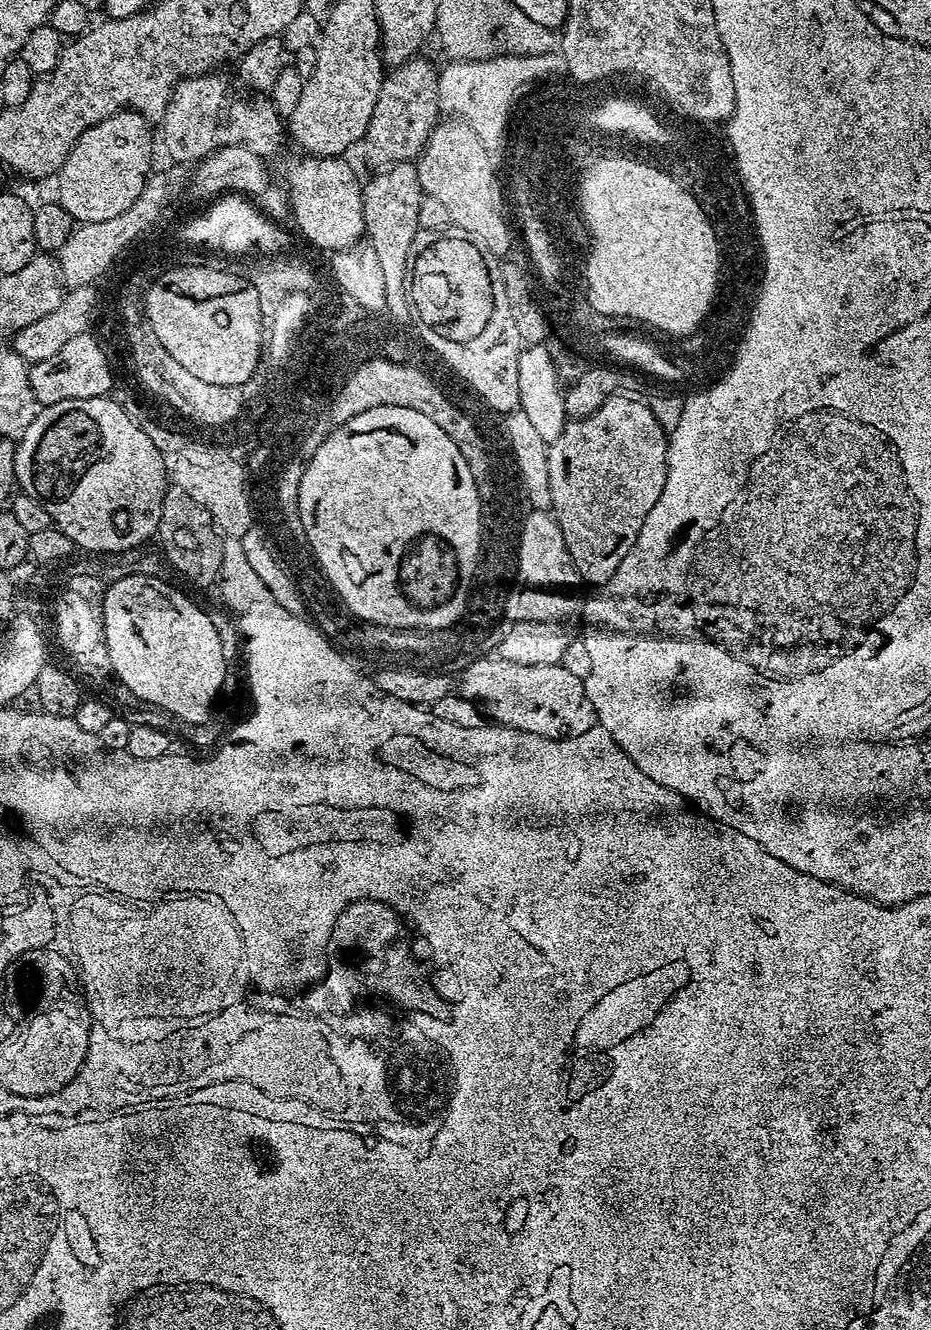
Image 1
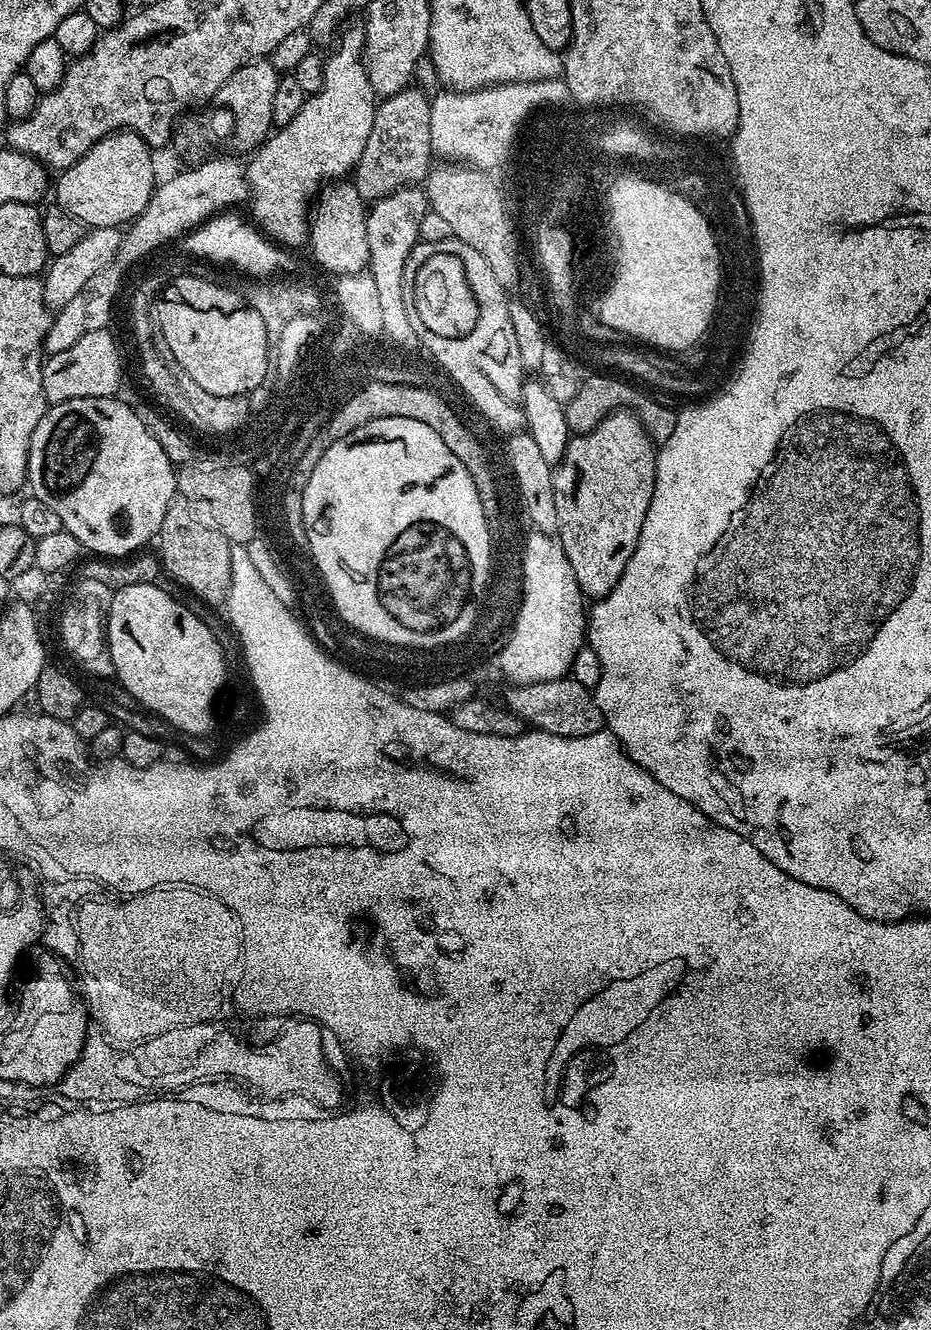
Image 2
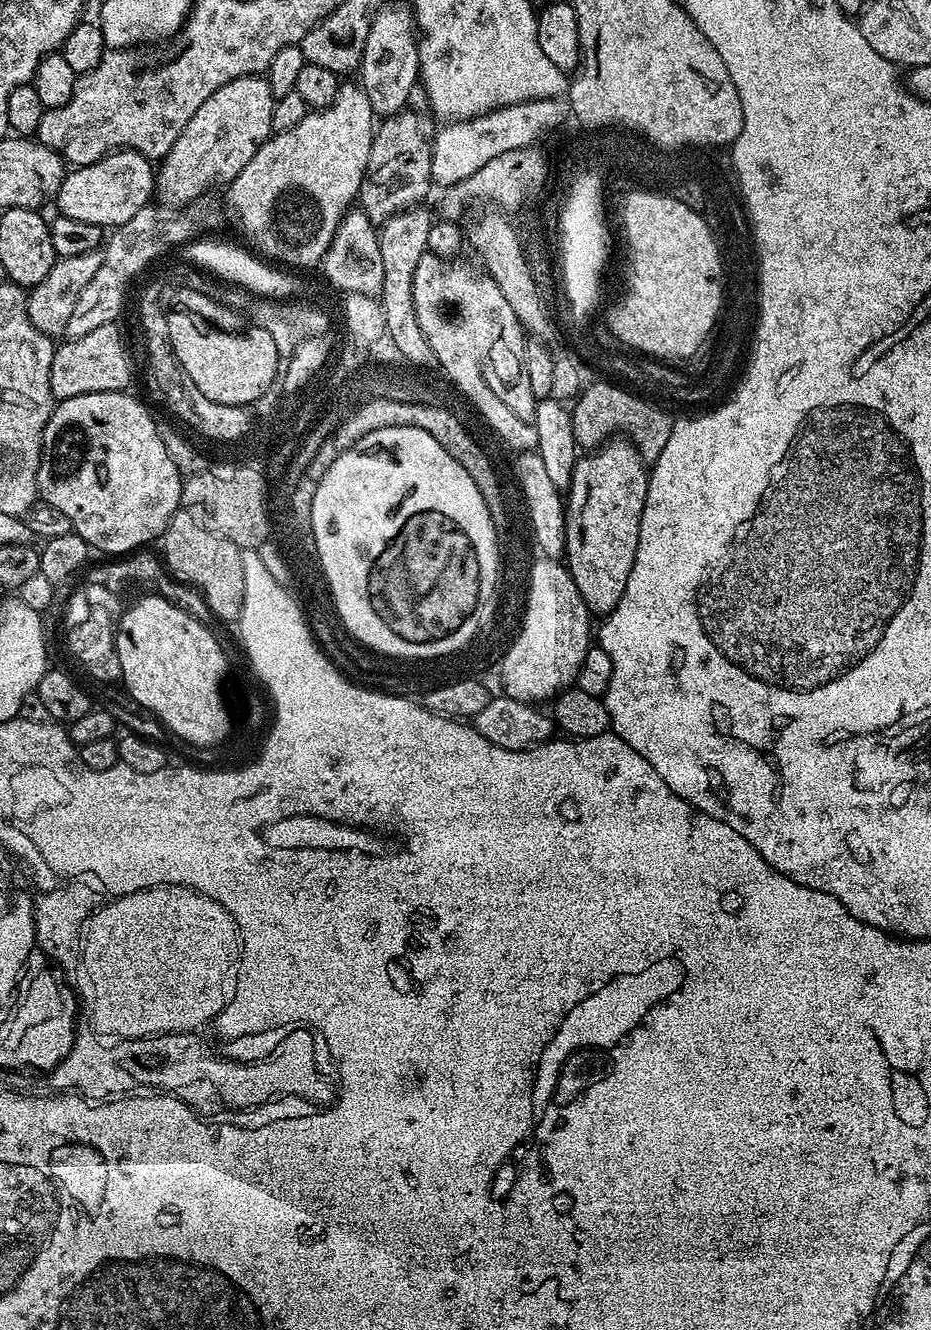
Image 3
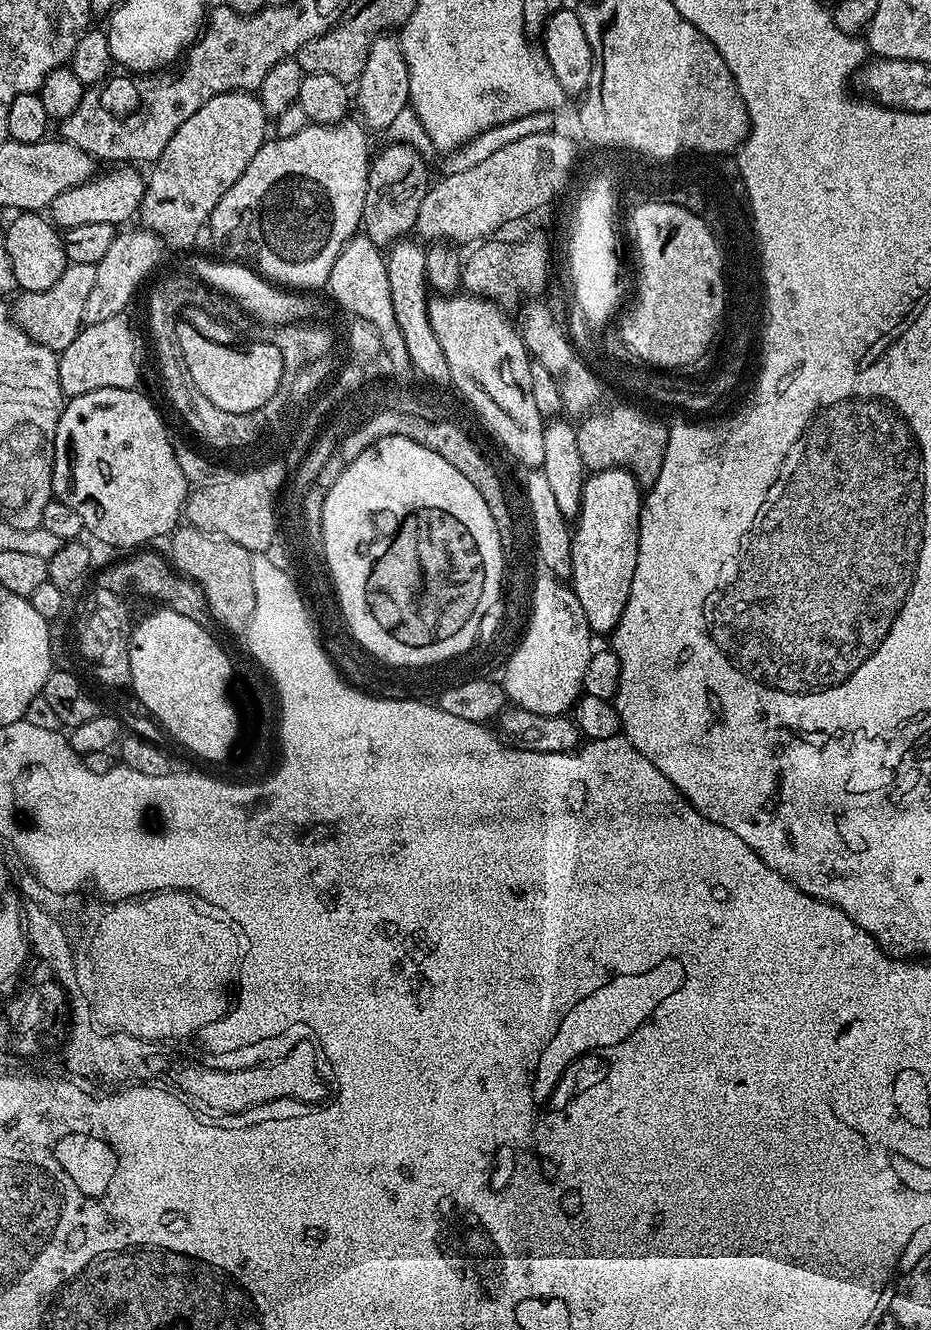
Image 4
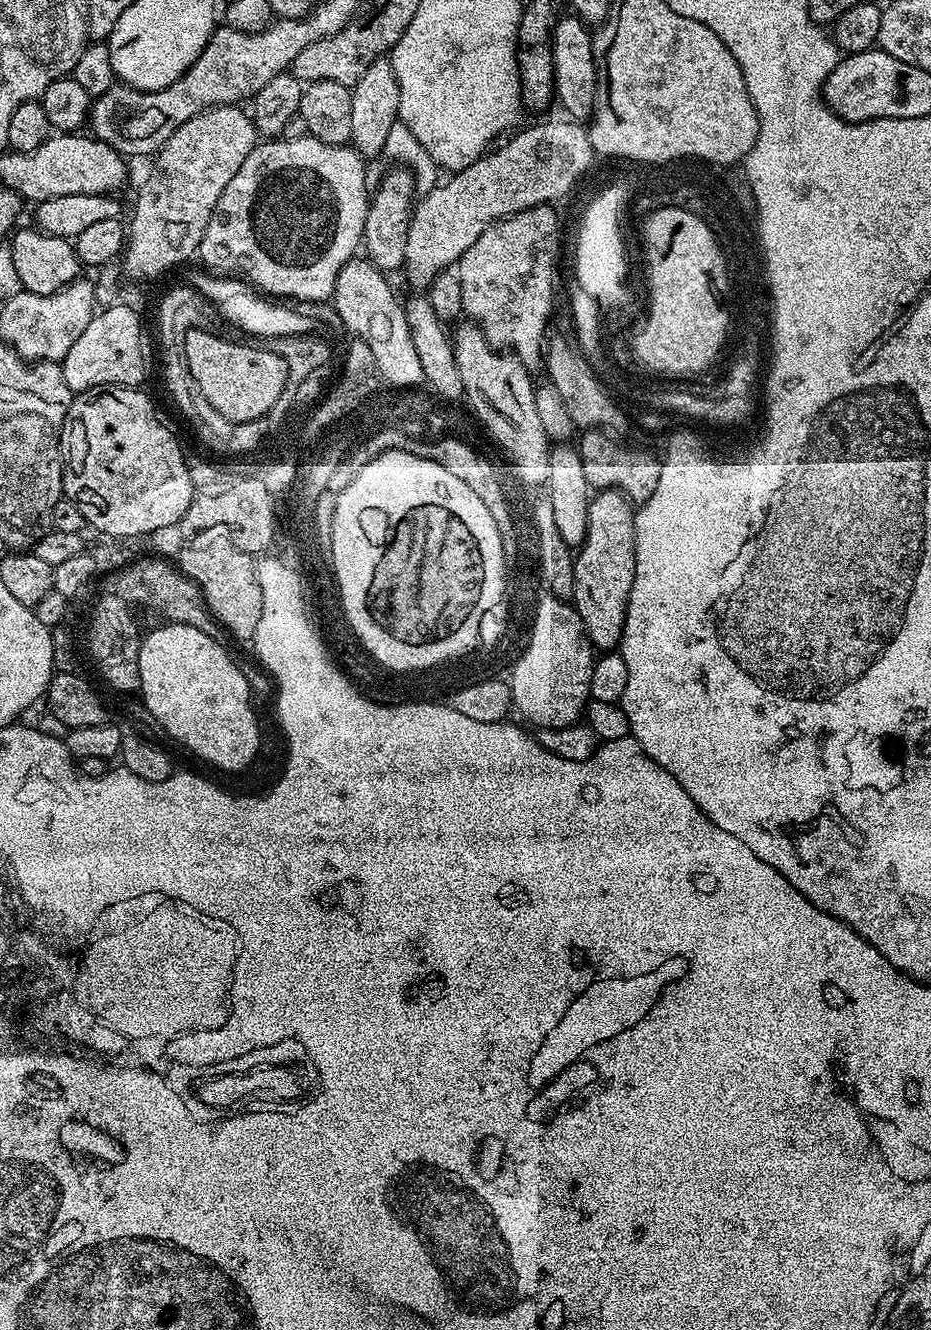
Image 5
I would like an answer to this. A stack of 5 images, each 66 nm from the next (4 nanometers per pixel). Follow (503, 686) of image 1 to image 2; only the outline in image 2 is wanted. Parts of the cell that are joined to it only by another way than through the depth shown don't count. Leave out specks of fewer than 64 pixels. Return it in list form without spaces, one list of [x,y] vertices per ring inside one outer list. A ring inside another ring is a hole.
[[[565,678],[541,684],[517,684],[509,689],[503,703],[520,721],[533,729],[578,738],[599,732],[605,727],[602,710],[598,710],[593,689],[582,686],[577,680]]]

